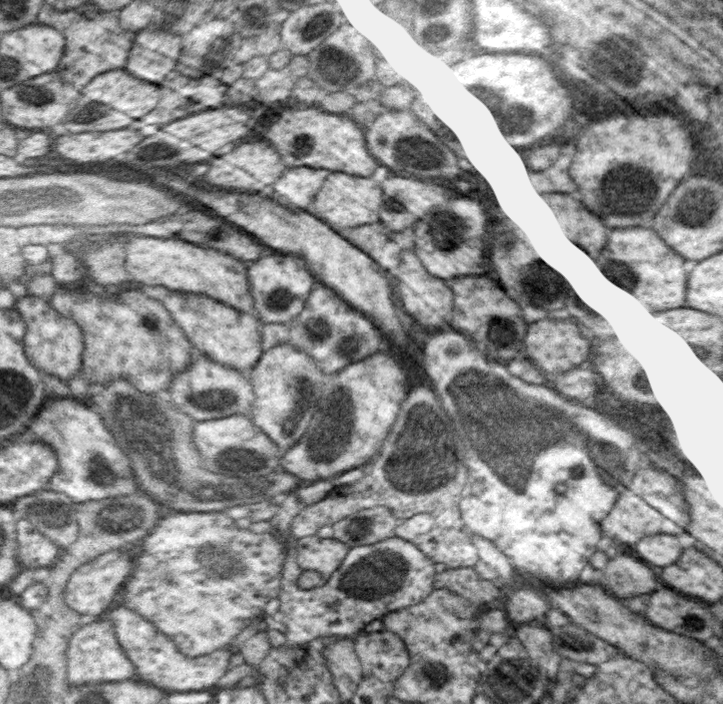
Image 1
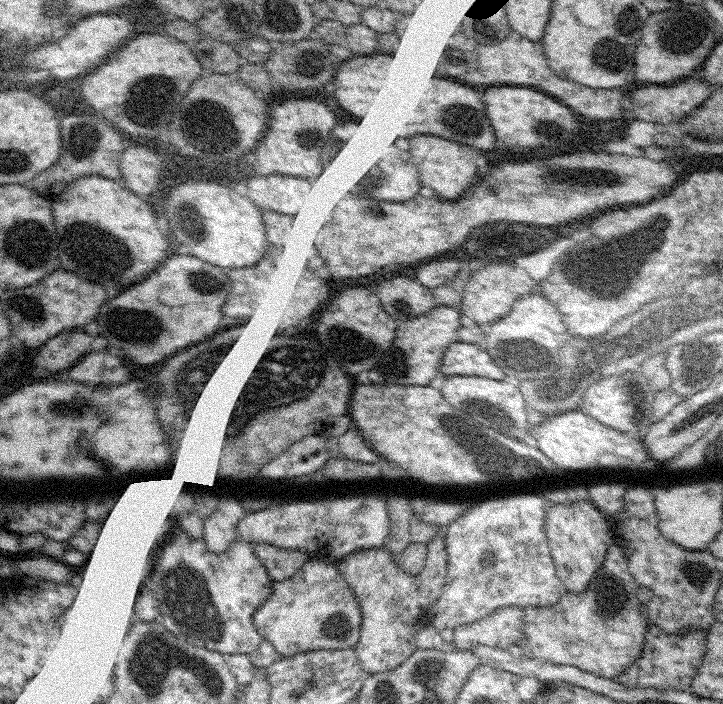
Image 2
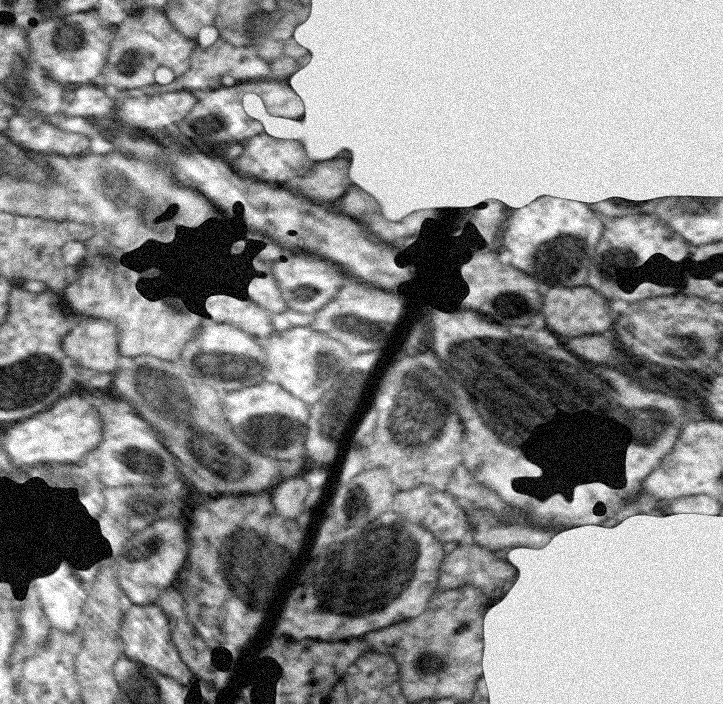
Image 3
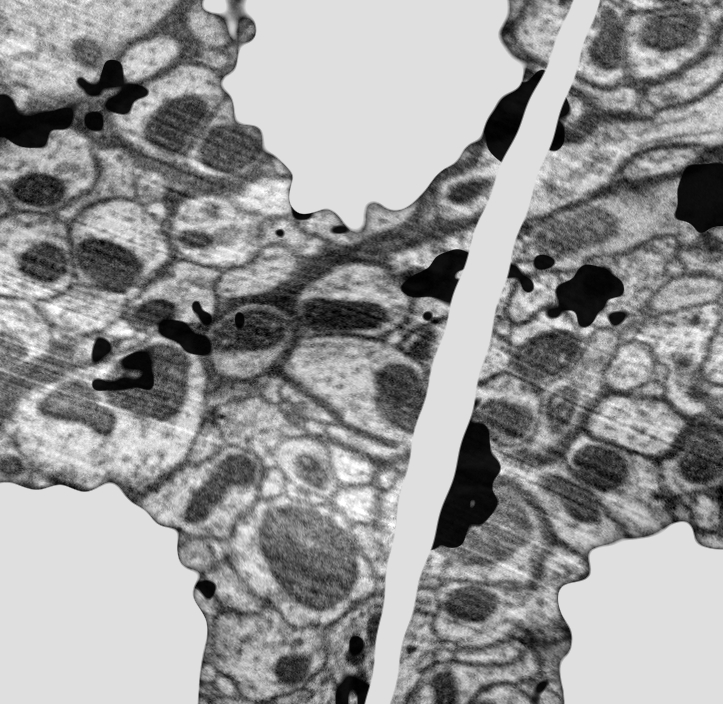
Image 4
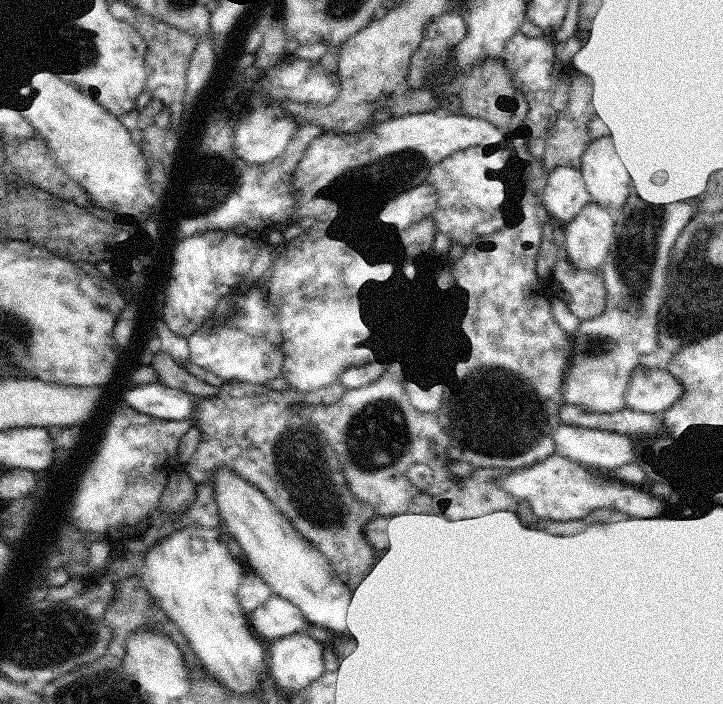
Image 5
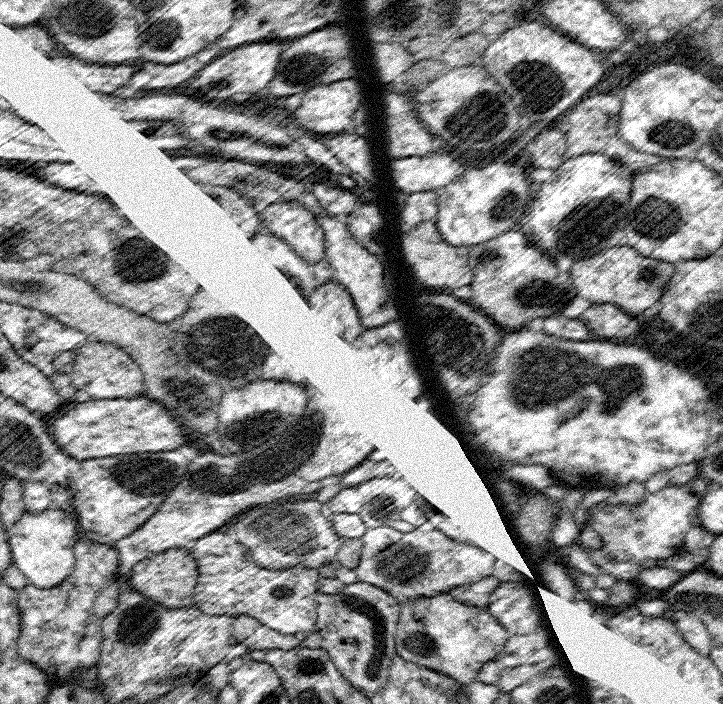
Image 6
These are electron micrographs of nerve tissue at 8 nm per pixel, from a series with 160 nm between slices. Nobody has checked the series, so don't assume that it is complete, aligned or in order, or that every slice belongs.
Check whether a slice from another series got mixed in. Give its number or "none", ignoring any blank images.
5

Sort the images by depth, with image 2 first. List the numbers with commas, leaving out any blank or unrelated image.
2, 6, 4, 3, 1

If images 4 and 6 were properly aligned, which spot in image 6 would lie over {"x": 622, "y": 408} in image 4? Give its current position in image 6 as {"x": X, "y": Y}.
{"x": 104, "y": 415}

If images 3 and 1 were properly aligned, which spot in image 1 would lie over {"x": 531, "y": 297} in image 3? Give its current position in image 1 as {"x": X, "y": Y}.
{"x": 527, "y": 321}

